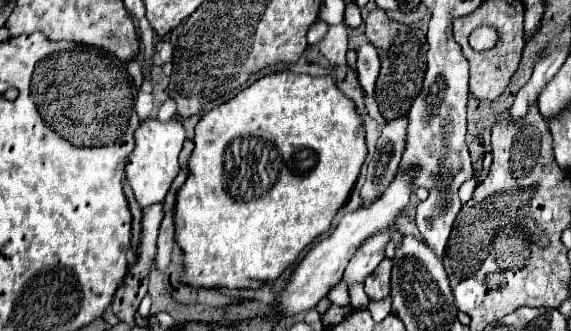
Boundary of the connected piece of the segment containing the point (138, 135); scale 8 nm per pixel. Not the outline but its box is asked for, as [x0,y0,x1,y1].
[125,119,185,207]

